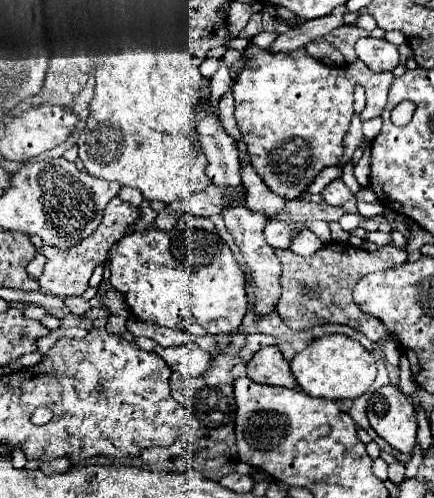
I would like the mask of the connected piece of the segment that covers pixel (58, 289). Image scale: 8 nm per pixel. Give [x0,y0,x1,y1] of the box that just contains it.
[38,196,140,296]

